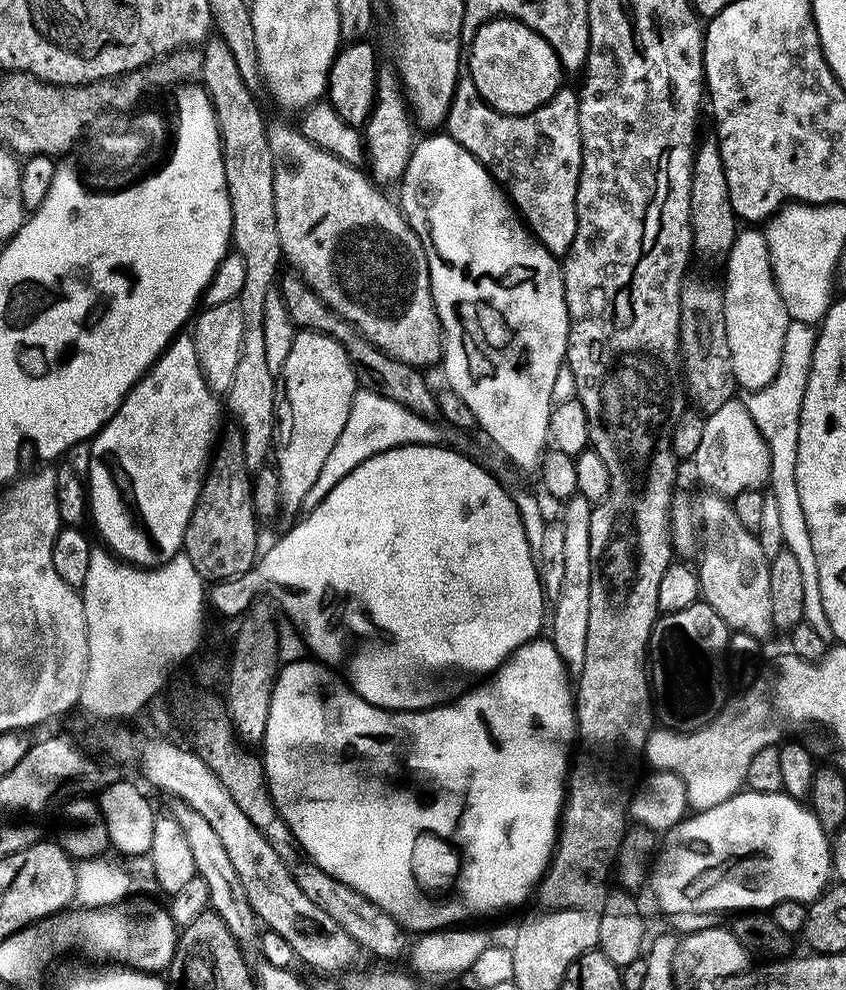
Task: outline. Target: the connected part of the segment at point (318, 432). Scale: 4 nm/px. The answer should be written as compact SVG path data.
M297 331L282 373L282 399L278 404L280 433L274 448L274 467L282 486L280 507L285 517L295 517L300 512L302 498L306 498L306 493L313 488L322 466L326 463L326 457L330 455L330 450L334 450L334 442L338 442L342 434L342 426L346 426L346 418L350 418L350 406L356 391L356 369L353 368L344 347L321 332Z

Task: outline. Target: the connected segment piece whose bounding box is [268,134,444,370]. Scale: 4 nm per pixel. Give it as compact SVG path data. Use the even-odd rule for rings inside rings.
M272 134L268 137L270 154L273 155L273 164L274 164L274 209L277 211L277 224L278 224L278 236L281 239L281 250L283 255L286 257L287 263L292 263L291 266L299 275L304 277L304 281L312 287L318 293L318 295L323 298L328 305L333 308L338 314L342 314L342 318L346 318L355 328L359 330L360 333L364 335L366 339L370 342L374 342L374 346L378 346L382 351L386 354L390 354L394 358L398 358L398 362L406 362L411 368L419 368L421 370L428 370L428 367L431 364L439 365L441 363L443 354L444 354L444 338L440 331L440 318L436 313L436 306L434 304L434 298L432 297L432 286L430 282L430 274L428 273L428 259L426 258L426 254L424 253L424 243L418 238L418 234L415 230L410 226L410 222L406 217L404 217L404 213L397 201L395 199L392 200L388 196L383 196L381 189L377 187L375 183L357 165L347 164L346 162L342 162L342 158L334 158L334 154L330 154L326 150L322 150L318 146L314 146L314 142L312 141L312 136L306 134L306 136L284 136L288 134Z

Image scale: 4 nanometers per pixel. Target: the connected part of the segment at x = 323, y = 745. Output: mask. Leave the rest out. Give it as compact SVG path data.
M537 638L523 644L495 672L461 692L455 700L436 708L421 708L419 712L394 712L363 700L333 669L315 659L301 658L293 664L285 664L276 675L262 741L262 761L268 792L305 856L326 870L326 874L377 904L409 933L435 932L437 928L475 921L472 920L475 916L488 916L503 908L516 908L524 903L527 905L534 889L548 871L552 853L556 850L560 813L564 810L566 799L570 753L577 739L576 701L573 685L570 680L568 684L568 679L570 673L564 667L564 660L551 639Z

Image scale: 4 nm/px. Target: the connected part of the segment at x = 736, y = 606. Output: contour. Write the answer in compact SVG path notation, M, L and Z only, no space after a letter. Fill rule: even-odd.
M704 494L694 504L694 514L698 519L702 534L708 537L709 544L704 548L704 557L698 567L700 593L703 603L708 604L728 623L729 629L752 635L759 642L766 641L774 632L772 627L772 611L770 610L770 574L769 560L764 557L760 539L756 533L746 530L742 522L738 522L738 514L734 514L731 503L725 497L715 494Z

